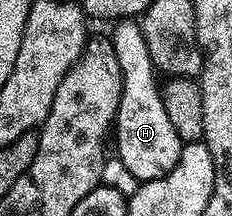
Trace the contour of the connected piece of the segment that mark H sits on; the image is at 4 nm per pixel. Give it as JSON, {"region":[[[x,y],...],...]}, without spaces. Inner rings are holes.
{"region":[[[122,18],[116,20],[112,27],[111,38],[115,57],[119,57],[122,77],[121,100],[115,120],[115,155],[123,161],[123,165],[127,165],[127,169],[131,169],[131,173],[135,173],[138,181],[158,179],[175,169],[183,144],[179,133],[175,133],[171,121],[167,118],[167,109],[163,109],[159,79],[147,53],[147,41],[143,41],[140,22],[136,18]]]}

